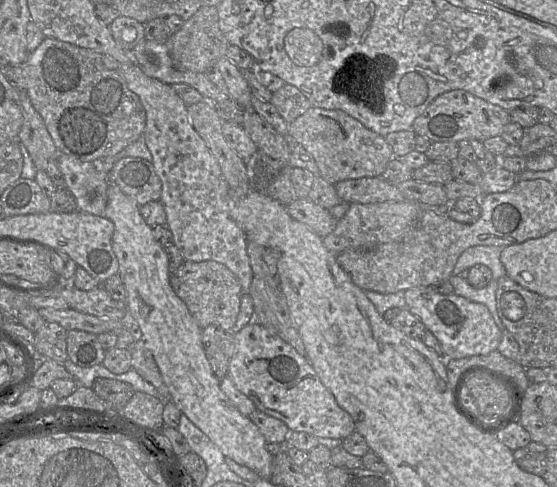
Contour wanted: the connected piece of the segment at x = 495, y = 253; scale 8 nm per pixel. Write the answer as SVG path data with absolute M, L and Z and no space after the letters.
M474 246L468 248L459 257L453 275L459 275L463 271L469 271L475 265L482 264L490 268L494 280L499 280L507 275L500 259L503 249L500 246Z

